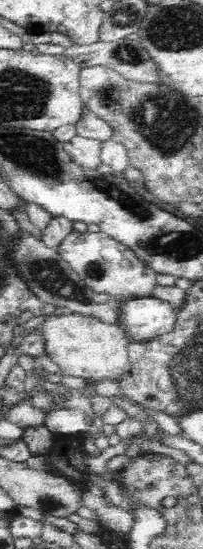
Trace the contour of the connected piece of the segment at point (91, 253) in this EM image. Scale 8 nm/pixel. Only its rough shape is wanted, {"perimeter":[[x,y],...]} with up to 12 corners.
{"perimeter":[[103,232],[57,253],[95,293],[151,296],[157,272]]}

